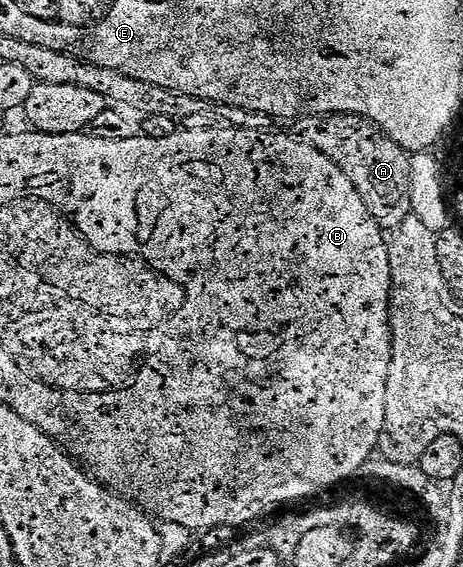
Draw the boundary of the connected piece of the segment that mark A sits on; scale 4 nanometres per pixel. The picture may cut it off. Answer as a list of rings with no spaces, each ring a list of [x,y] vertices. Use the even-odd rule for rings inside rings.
[[[330,113],[322,117],[302,117],[291,126],[291,136],[298,138],[302,143],[322,151],[354,183],[358,195],[362,195],[362,203],[370,211],[370,215],[376,220],[381,229],[391,231],[400,224],[407,222],[412,214],[412,158],[394,139],[390,139],[379,129],[373,121],[365,117],[355,117],[353,113]]]

